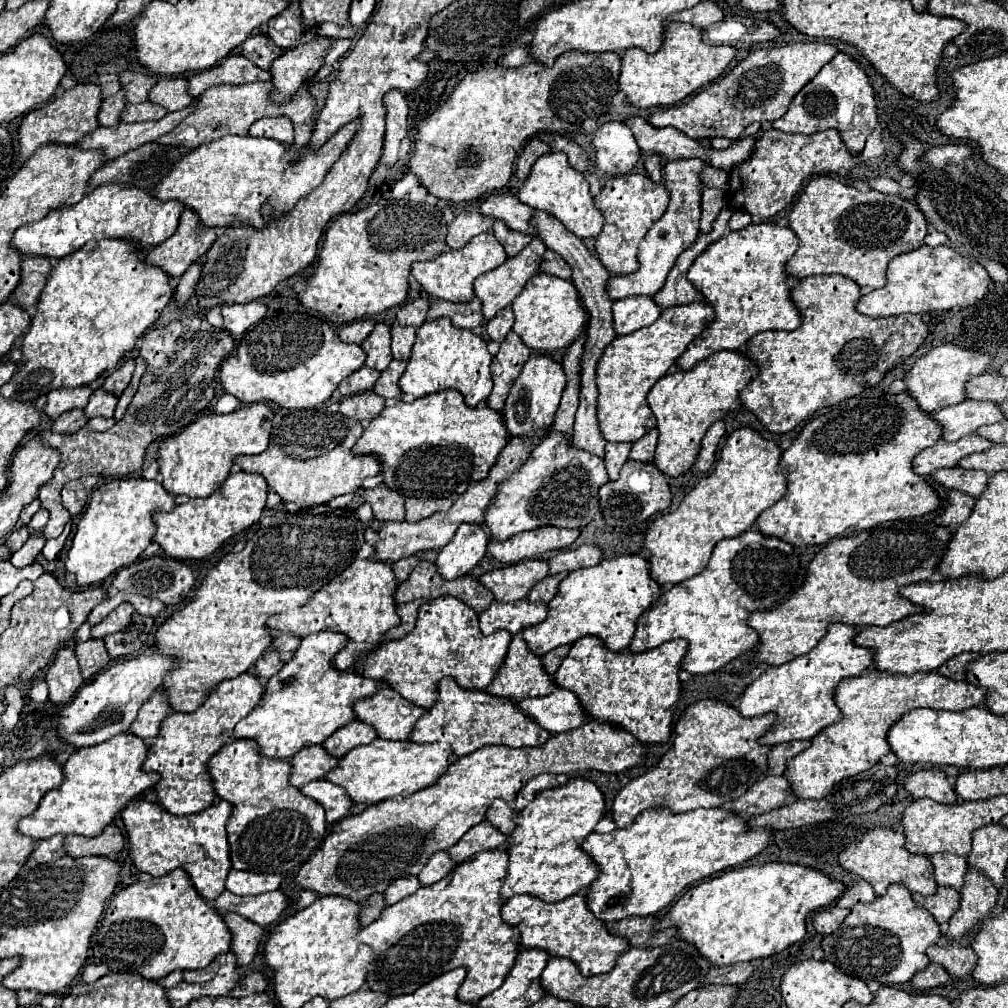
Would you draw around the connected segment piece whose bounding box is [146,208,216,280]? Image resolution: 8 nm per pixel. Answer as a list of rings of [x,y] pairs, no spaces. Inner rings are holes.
[[[186,208],[180,216],[178,230],[166,242],[152,248],[146,254],[146,260],[150,264],[158,264],[166,274],[178,280],[192,262],[196,262],[200,256],[206,254],[206,250],[212,246],[214,240],[216,230],[204,228],[200,224],[198,214]]]

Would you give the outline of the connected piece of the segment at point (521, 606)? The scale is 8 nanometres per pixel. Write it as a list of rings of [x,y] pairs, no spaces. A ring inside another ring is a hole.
[[[492,602],[488,610],[480,614],[480,630],[482,634],[492,634],[500,628],[518,634],[524,628],[530,628],[548,616],[548,604],[544,602]]]

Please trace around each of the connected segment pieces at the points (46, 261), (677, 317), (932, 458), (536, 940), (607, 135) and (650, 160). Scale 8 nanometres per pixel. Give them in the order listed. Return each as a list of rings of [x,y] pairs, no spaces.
[[[26,256],[22,262],[22,278],[14,290],[14,304],[20,304],[30,316],[36,312],[36,304],[52,272],[52,258],[48,256]]]
[[[706,300],[672,306],[666,308],[654,324],[626,336],[616,336],[614,342],[606,346],[602,358],[598,360],[596,382],[600,392],[598,422],[608,442],[634,442],[648,430],[656,428],[656,418],[646,404],[650,388],[676,364],[688,344],[698,338],[700,332],[706,330],[714,320],[714,308]]]
[[[976,434],[964,436],[962,440],[956,440],[956,442],[940,440],[934,446],[922,450],[914,458],[912,466],[914,466],[914,472],[918,472],[922,476],[928,476],[928,474],[932,474],[938,468],[956,466],[964,456],[968,456],[972,452],[984,452],[990,446],[992,446],[990,440],[984,440],[982,436],[976,436]]]
[[[574,894],[560,902],[544,902],[536,896],[514,896],[502,906],[502,918],[520,928],[524,948],[542,948],[550,952],[550,956],[566,956],[574,960],[586,976],[610,972],[616,966],[616,960],[630,948],[630,942],[624,936],[606,932],[606,924],[588,908],[588,898],[584,894]]]
[[[606,122],[598,128],[594,140],[596,166],[610,174],[628,174],[640,158],[640,148],[624,122]]]
[[[648,156],[644,160],[644,166],[646,166],[646,172],[648,176],[654,180],[654,182],[660,182],[662,180],[662,158],[660,156]]]

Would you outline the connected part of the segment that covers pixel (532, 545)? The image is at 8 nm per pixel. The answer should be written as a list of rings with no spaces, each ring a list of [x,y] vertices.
[[[542,526],[530,532],[510,536],[508,540],[490,538],[488,554],[492,554],[502,564],[516,564],[524,558],[542,556],[548,550],[568,548],[578,538],[578,534],[580,530],[576,528],[568,530],[568,528],[556,528],[556,526]]]

